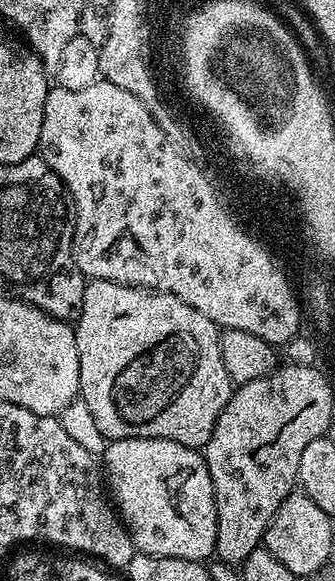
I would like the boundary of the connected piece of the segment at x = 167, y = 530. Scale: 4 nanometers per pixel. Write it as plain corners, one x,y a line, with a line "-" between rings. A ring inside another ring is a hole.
113,438
102,453
102,470
115,509
139,553
191,562
215,555
216,497
199,449
161,438

